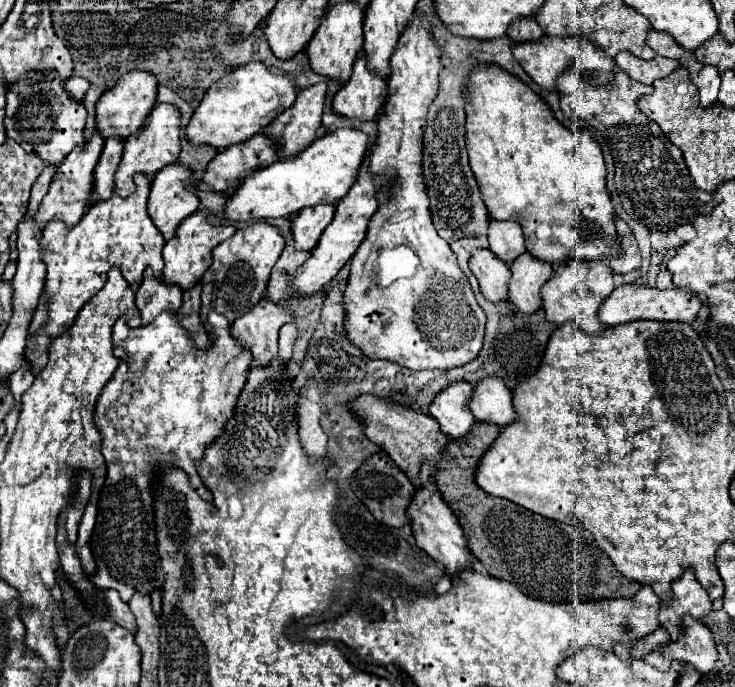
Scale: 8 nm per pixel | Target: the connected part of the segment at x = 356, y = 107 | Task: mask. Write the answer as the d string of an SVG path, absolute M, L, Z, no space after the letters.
M367 57L355 61L351 79L339 89L333 99L333 109L345 117L373 119L379 115L387 99L387 79L369 69Z

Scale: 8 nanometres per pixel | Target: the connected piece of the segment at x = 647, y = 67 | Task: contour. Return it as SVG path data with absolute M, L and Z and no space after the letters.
M621 53L615 57L615 63L621 71L625 71L631 79L643 83L643 85L651 85L657 79L663 79L667 75L671 75L679 63L675 59L665 59L665 57L655 57L653 61L641 61L629 53Z

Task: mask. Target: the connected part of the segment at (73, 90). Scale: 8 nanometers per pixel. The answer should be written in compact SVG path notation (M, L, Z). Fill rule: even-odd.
M71 75L67 81L65 81L65 87L67 87L67 91L69 91L69 95L73 95L75 99L83 99L83 95L87 93L87 89L89 89L89 81L87 79L83 79L83 77L75 77L75 75Z

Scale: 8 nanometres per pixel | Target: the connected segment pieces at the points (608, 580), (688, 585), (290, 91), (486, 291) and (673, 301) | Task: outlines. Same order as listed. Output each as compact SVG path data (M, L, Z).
M477 423L465 439L449 441L445 471L435 479L445 503L459 517L469 549L473 549L473 555L477 555L489 575L509 581L527 597L547 603L569 603L569 599L625 599L641 589L639 583L625 579L615 569L613 561L597 547L589 531L545 519L507 499L487 495L475 483L477 465L499 433L501 429L491 423Z
M685 571L681 579L673 583L673 597L661 601L659 621L667 629L671 639L676 641L683 635L683 615L693 615L703 619L711 613L711 599L701 583L695 579L693 571Z
M261 61L245 63L223 79L213 83L205 93L201 105L195 109L185 133L191 143L207 143L225 149L235 143L261 133L281 111L289 109L297 99L297 81L289 73L271 73L269 65Z
M489 249L473 251L469 259L469 267L477 277L485 299L493 303L501 303L509 299L511 269L501 259L497 259Z
M621 285L617 287L599 307L599 319L605 327L615 327L631 321L681 321L681 323L693 323L699 315L699 309L703 307L701 299L695 293L683 291L683 289L651 289L643 285Z

